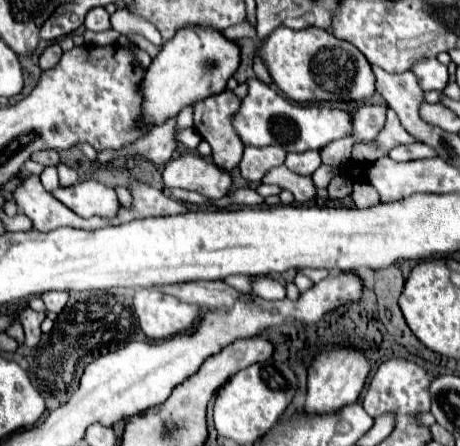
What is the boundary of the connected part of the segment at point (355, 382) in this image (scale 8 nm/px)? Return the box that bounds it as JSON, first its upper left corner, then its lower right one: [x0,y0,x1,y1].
[305,347,371,415]

